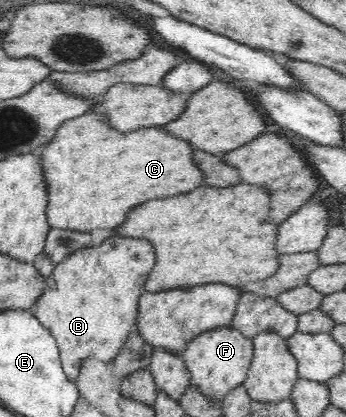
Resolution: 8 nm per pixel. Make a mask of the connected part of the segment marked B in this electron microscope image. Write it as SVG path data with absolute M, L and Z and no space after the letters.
M109 237L99 246L86 247L64 260L61 260L46 279L46 287L36 304L31 308L36 318L44 325L60 346L60 360L64 372L69 379L74 380L80 372L82 360L94 356L102 362L113 361L120 354L122 344L130 336L132 328L136 328L138 318L138 300L144 290L144 282L148 278L146 272L152 270L156 262L156 250L150 242L142 238Z

